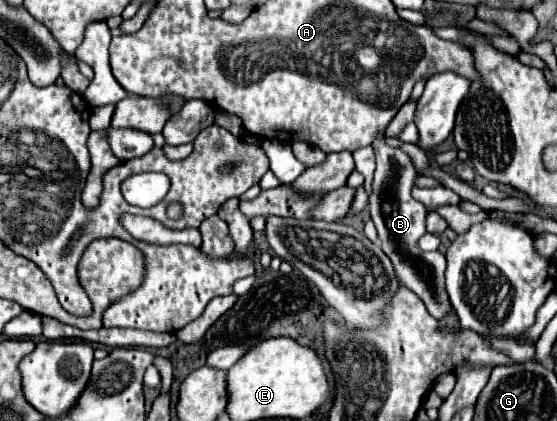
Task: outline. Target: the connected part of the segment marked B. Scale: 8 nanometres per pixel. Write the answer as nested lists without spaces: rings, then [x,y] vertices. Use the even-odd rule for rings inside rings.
[[[381,134],[371,142],[371,146],[375,150],[377,168],[371,184],[369,210],[379,232],[381,248],[393,262],[395,272],[405,282],[405,286],[425,302],[433,318],[441,318],[451,310],[451,304],[445,292],[445,278],[443,278],[445,256],[441,252],[421,252],[417,248],[417,240],[427,232],[425,230],[427,210],[421,202],[417,202],[411,196],[411,190],[415,188],[415,178],[417,178],[413,162],[409,154],[405,154],[401,148],[391,148],[385,142],[385,136]]]

